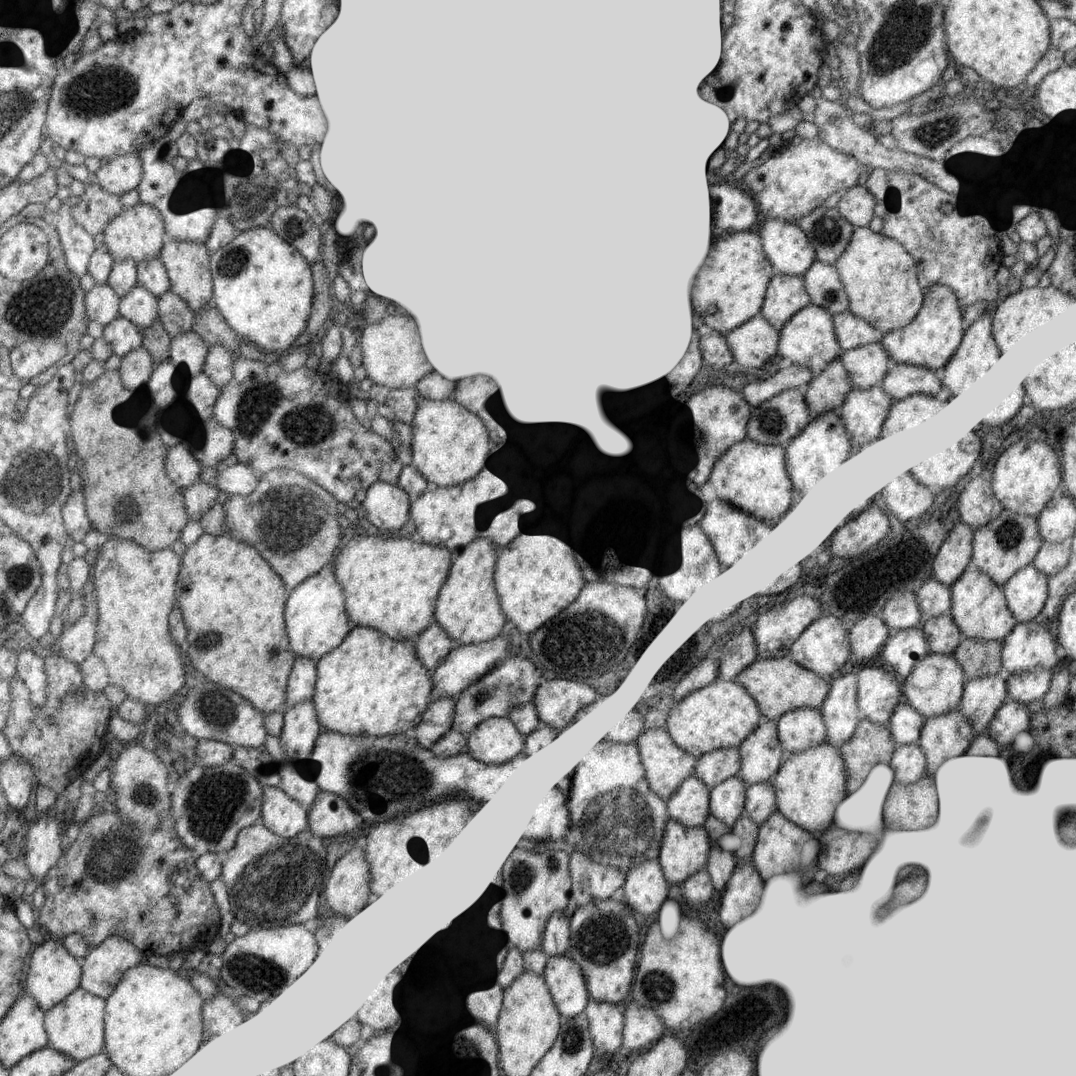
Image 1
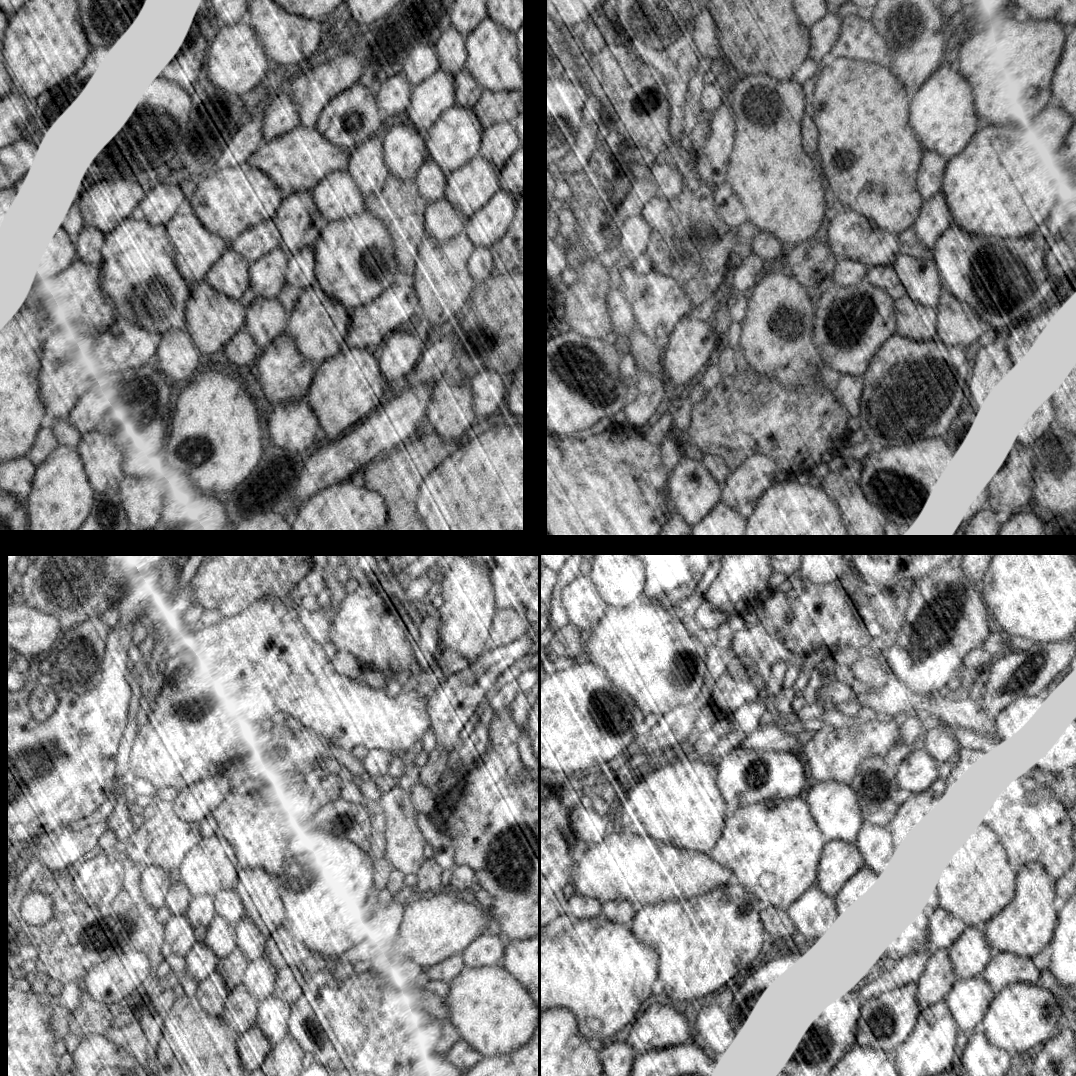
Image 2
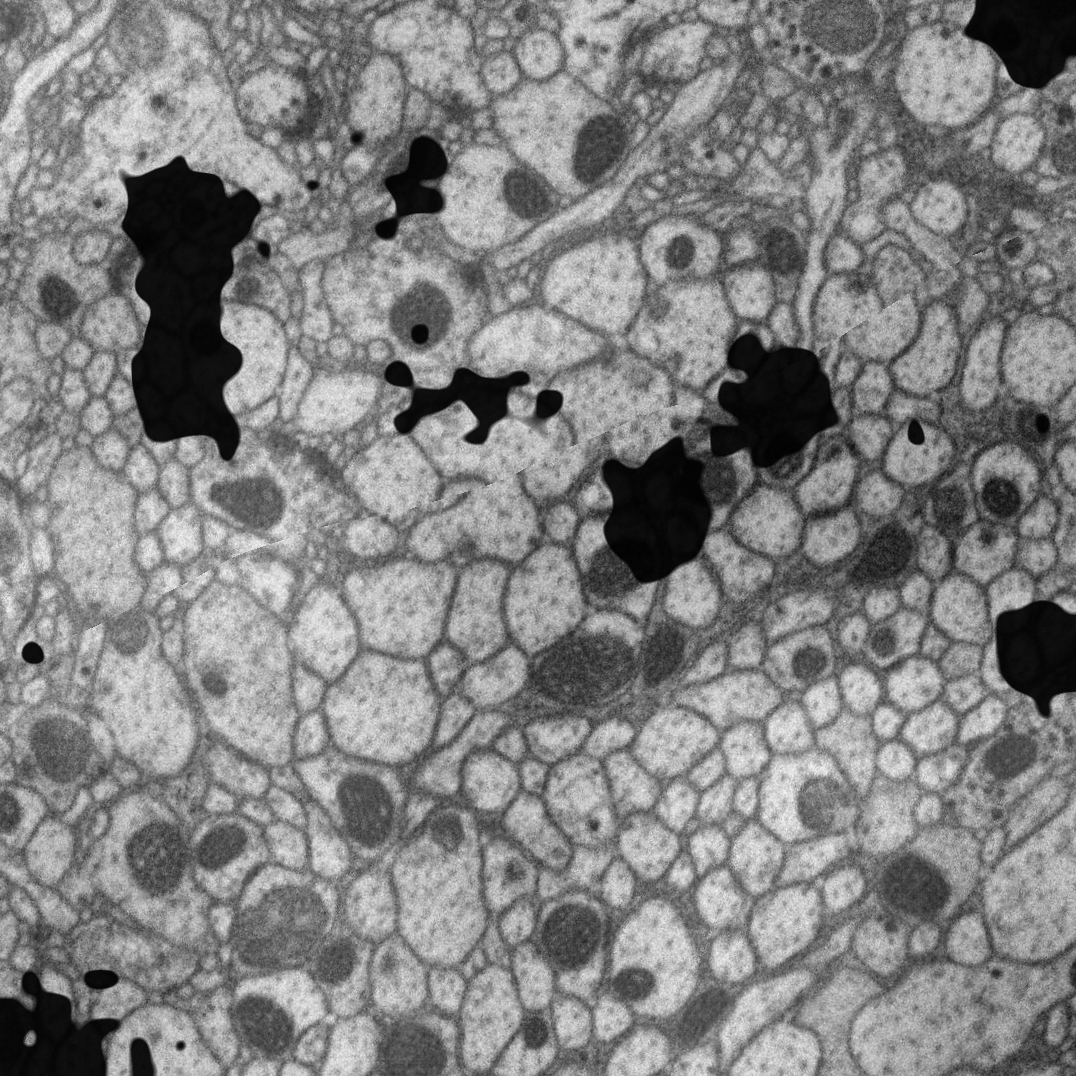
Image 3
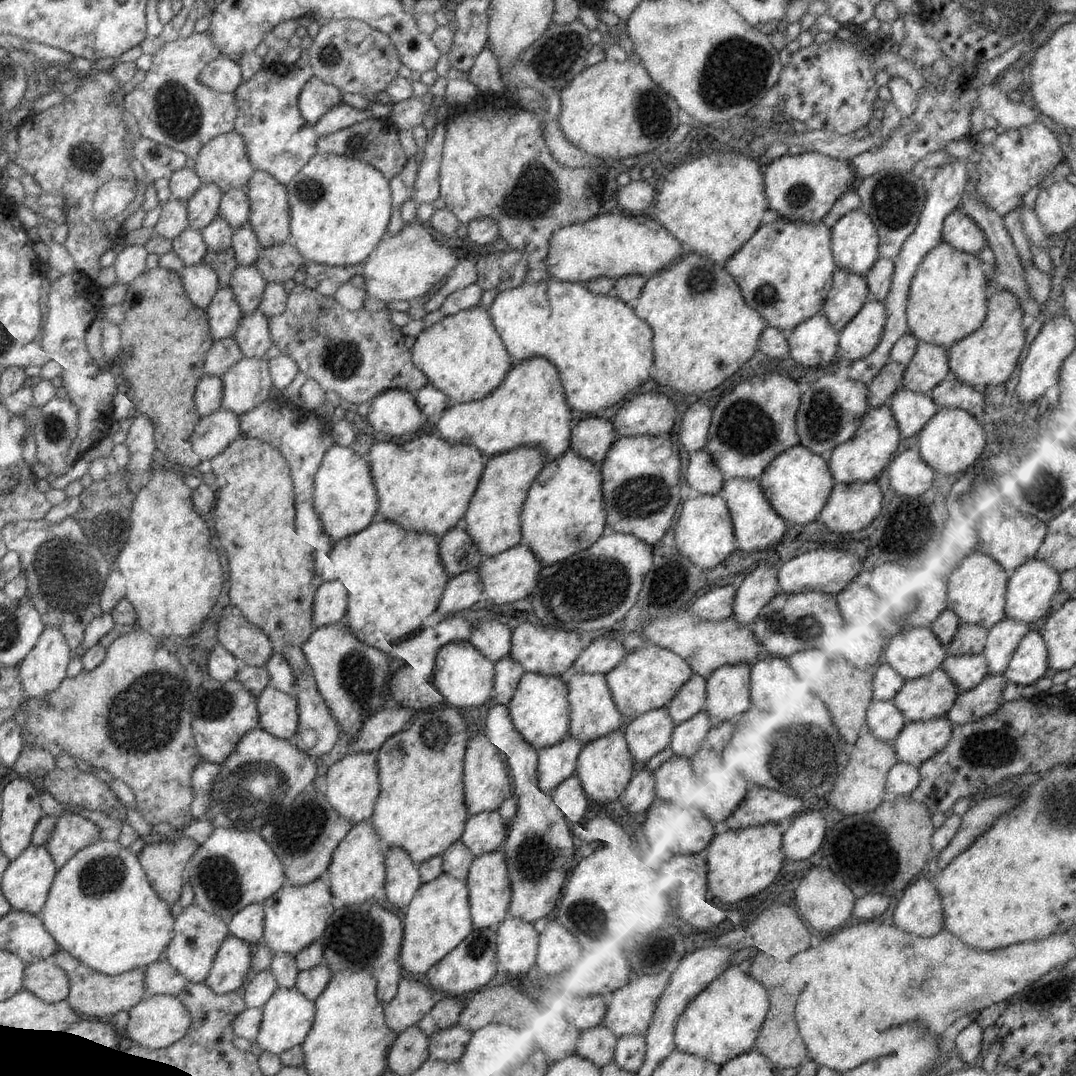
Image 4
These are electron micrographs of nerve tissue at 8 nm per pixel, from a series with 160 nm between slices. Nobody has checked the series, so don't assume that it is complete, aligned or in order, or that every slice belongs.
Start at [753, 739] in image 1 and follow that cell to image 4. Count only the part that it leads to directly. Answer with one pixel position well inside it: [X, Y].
[729, 691]

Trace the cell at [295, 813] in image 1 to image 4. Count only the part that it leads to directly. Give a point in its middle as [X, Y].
[277, 712]

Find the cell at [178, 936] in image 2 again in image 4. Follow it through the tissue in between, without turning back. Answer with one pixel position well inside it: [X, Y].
[173, 221]

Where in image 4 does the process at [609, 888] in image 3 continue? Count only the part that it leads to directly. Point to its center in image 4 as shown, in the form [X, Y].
[569, 803]

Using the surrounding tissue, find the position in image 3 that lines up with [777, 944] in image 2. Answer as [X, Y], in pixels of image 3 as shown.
[721, 417]

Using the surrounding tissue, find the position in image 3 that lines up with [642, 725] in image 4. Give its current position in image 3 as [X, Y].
[671, 787]

